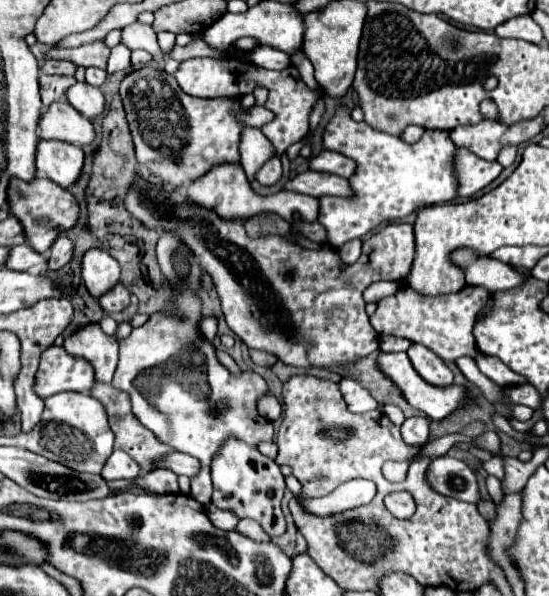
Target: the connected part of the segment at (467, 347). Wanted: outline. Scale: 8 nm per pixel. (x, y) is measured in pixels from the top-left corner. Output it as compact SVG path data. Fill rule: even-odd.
M401 285L397 293L381 299L377 311L371 317L371 325L379 335L393 335L409 339L411 343L421 343L441 355L445 361L455 361L459 357L473 357L479 353L473 339L473 323L479 311L485 307L489 291L479 285L465 285L457 293L447 295L421 295L409 285Z

